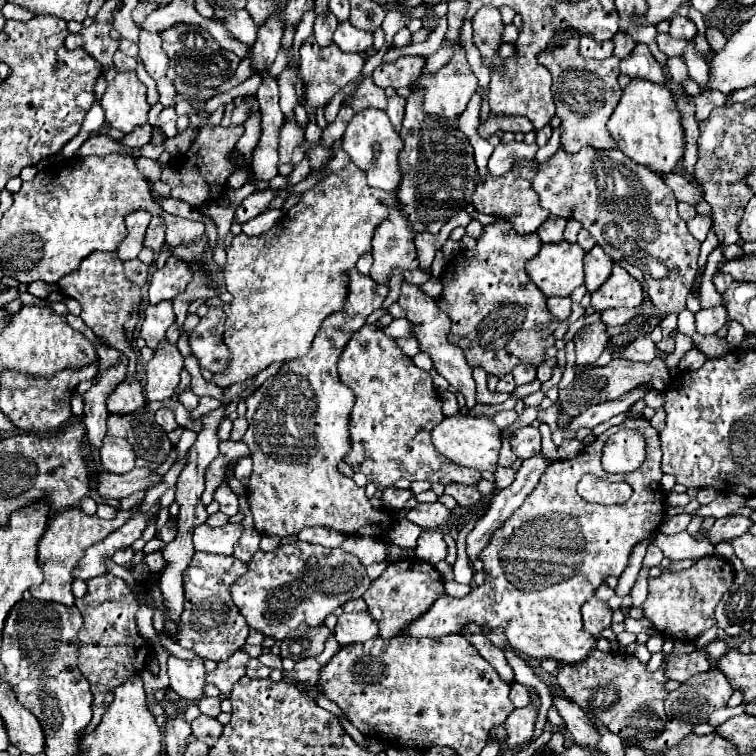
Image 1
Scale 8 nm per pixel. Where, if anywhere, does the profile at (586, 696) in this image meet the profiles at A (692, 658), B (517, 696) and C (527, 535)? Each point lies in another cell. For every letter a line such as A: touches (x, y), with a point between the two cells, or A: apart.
A: touches (666, 668)
B: apart
C: touches (580, 660)

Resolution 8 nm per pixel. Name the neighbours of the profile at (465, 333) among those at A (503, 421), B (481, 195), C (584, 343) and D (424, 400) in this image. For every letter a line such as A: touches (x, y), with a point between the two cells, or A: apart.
A: apart
B: touches (517, 231)
C: apart
D: apart

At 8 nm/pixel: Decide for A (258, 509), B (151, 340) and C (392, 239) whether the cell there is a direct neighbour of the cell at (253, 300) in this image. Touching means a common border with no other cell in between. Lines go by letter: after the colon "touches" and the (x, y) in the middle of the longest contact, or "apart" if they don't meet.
A: touches (325, 318)
B: apart
C: touches (380, 224)

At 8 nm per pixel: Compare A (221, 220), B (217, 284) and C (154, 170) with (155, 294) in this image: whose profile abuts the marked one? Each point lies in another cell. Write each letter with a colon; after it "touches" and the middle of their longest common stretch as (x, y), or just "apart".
A: apart
B: touches (191, 270)
C: apart

